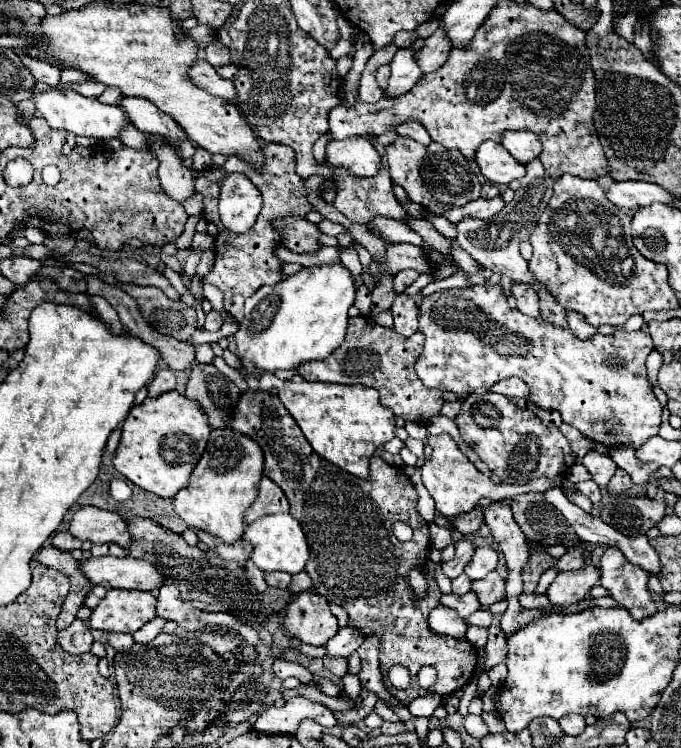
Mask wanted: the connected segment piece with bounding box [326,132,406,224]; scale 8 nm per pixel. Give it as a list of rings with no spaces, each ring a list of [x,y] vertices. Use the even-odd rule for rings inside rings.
[[[372,132],[366,134],[366,138],[378,150],[378,154],[382,158],[382,168],[372,178],[350,178],[350,174],[346,174],[346,170],[334,170],[332,166],[326,166],[326,168],[330,168],[334,172],[336,182],[338,182],[338,194],[336,194],[334,206],[336,206],[336,210],[340,210],[354,224],[370,224],[372,218],[376,218],[376,216],[384,216],[384,218],[392,218],[392,220],[404,222],[406,220],[406,212],[404,212],[404,208],[394,198],[392,180],[390,180],[390,174],[388,174],[388,162],[386,162],[384,146],[380,142],[376,142],[376,134],[372,134]]]

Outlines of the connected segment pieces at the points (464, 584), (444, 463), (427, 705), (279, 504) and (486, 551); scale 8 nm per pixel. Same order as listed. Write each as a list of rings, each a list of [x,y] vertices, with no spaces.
[[[460,574],[458,578],[452,580],[452,592],[454,594],[466,594],[470,592],[470,578],[466,578],[466,574]]]
[[[438,434],[438,436],[428,436],[428,444],[434,448],[434,454],[430,460],[424,462],[424,466],[420,468],[422,472],[422,484],[426,486],[426,490],[430,492],[430,496],[436,502],[436,510],[446,516],[446,518],[454,518],[462,512],[470,512],[476,508],[478,500],[482,496],[492,496],[494,500],[506,500],[512,498],[516,494],[526,494],[526,492],[546,492],[550,488],[558,488],[564,484],[564,474],[558,478],[538,478],[532,480],[528,484],[492,484],[492,480],[484,474],[480,474],[474,464],[460,452],[460,448],[456,446],[456,442],[452,440],[450,434]]]
[[[424,694],[420,698],[416,698],[411,703],[407,705],[410,713],[413,716],[426,716],[430,718],[432,712],[444,702],[444,696],[440,694]]]
[[[262,478],[258,496],[252,502],[252,506],[246,510],[246,524],[276,512],[288,512],[288,498],[282,494],[282,490],[274,482],[270,482],[268,478]]]
[[[478,546],[478,550],[474,552],[472,560],[466,566],[466,574],[476,580],[476,578],[484,578],[486,574],[490,574],[492,570],[496,570],[498,564],[498,554],[494,548],[490,546]]]

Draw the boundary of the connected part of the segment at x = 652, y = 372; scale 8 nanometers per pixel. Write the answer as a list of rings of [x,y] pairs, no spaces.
[[[652,350],[652,354],[648,356],[648,360],[646,360],[646,370],[648,370],[648,382],[650,382],[650,388],[654,388],[658,382],[658,378],[656,378],[656,374],[658,374],[658,368],[660,368],[660,364],[662,364],[662,356],[656,352],[656,350]]]

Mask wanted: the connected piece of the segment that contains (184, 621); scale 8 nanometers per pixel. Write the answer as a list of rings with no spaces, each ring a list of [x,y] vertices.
[[[164,584],[160,588],[156,616],[164,618],[164,620],[172,620],[172,622],[178,624],[178,628],[190,630],[190,632],[204,630],[206,626],[234,628],[248,644],[252,644],[252,646],[258,644],[258,634],[256,634],[254,628],[240,624],[230,614],[210,614],[210,612],[198,610],[192,602],[184,602],[180,598],[180,592],[178,592],[178,588],[174,584]]]

